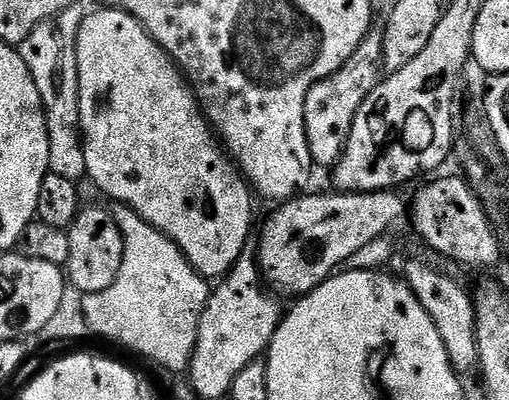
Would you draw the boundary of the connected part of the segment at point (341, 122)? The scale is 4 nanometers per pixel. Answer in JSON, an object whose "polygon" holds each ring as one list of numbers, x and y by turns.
{"polygon":[[372,31,356,47,356,55,340,67,328,79,320,79,308,91,304,99,304,131,308,135,308,151,312,155,315,166,333,167,342,158,342,152,346,150,348,135,352,131,352,123,356,119,356,111,368,99,368,95,378,86,383,76,382,68,382,35,381,32]]}

